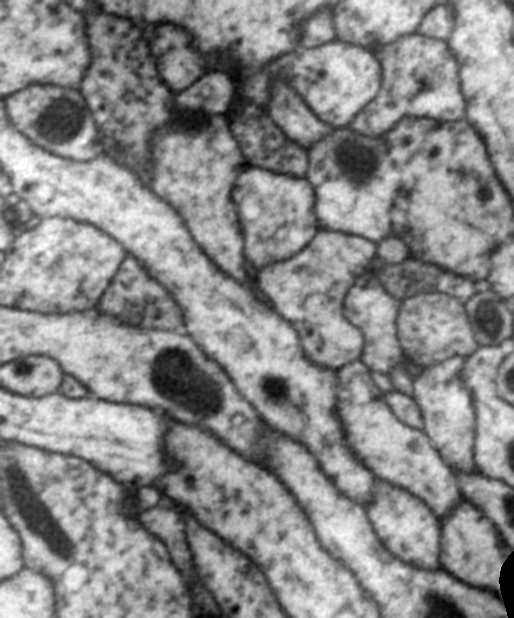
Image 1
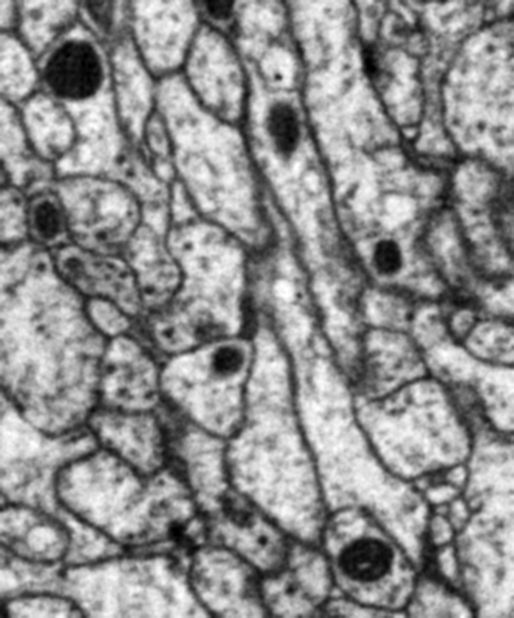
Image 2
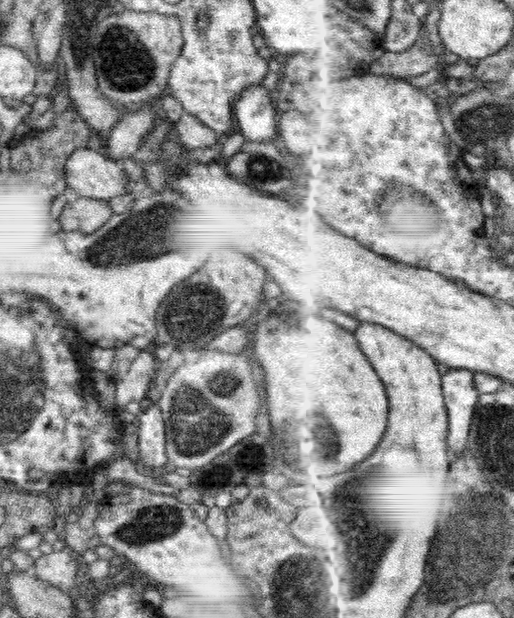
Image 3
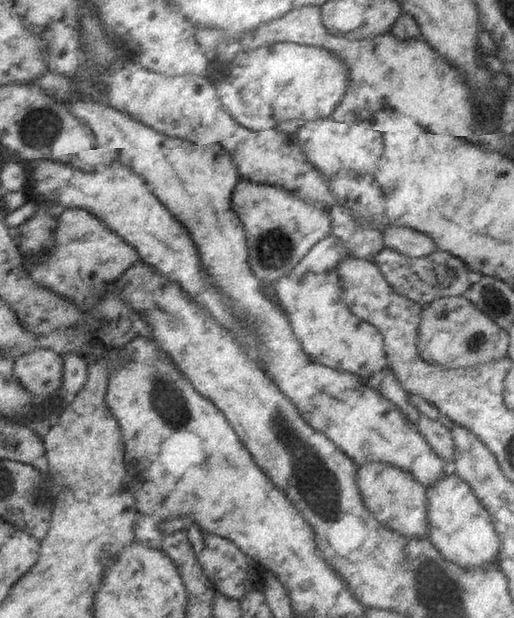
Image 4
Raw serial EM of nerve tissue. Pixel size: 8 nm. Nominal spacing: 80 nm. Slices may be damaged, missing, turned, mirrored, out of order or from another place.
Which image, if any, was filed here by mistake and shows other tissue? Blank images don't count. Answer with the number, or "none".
3

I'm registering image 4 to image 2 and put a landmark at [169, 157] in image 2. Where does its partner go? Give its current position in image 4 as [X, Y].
[411, 413]

